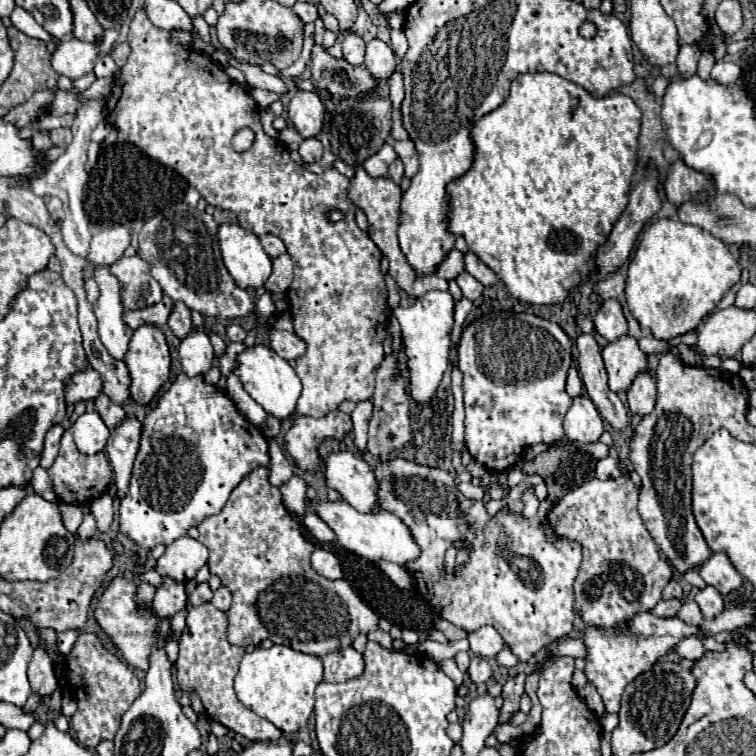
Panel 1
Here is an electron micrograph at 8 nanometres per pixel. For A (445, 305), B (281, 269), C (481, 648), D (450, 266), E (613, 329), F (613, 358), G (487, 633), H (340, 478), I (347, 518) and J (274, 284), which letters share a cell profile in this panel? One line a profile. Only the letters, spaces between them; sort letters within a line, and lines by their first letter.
A
B J
C G
D
E
F
H
I

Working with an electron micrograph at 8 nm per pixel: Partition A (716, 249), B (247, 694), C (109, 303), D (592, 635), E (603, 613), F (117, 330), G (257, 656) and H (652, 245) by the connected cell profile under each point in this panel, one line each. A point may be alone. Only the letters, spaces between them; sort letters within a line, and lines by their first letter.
A H
B G
C F
D
E

